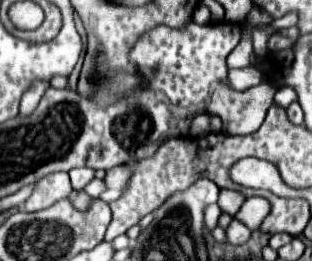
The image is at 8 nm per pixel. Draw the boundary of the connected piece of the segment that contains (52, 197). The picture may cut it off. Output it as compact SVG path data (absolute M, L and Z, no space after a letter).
M66 172L48 174L46 178L36 182L30 198L24 204L24 210L34 212L34 210L48 208L48 206L56 204L58 200L68 198L70 192L72 192L72 186L70 186L70 178L68 178Z

